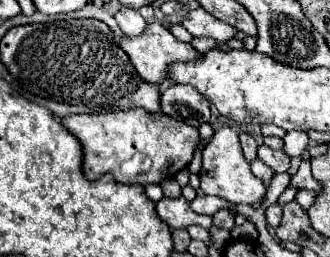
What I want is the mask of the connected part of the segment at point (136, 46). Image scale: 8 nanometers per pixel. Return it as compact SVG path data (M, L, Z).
M152 23L146 27L146 31L140 35L140 37L122 37L118 39L118 45L126 51L126 55L130 57L132 65L136 67L138 75L148 81L148 83L156 83L156 85L162 85L164 81L170 79L170 67L174 63L188 63L188 61L194 61L194 59L200 59L200 53L196 49L192 49L190 43L182 43L178 41L170 29L166 29L164 25L160 23Z

